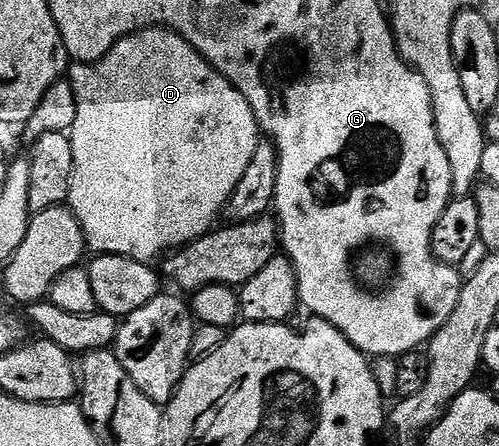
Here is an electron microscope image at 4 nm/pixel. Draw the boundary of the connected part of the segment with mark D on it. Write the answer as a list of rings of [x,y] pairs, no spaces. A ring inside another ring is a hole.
[[[149,28],[127,34],[125,38],[121,38],[114,44],[114,48],[110,48],[110,52],[104,58],[96,62],[75,63],[70,70],[70,81],[77,100],[77,115],[70,131],[74,152],[74,172],[70,180],[70,196],[67,205],[71,207],[78,224],[81,225],[87,249],[91,252],[93,250],[92,254],[96,256],[117,254],[133,258],[134,261],[152,264],[155,263],[156,257],[159,259],[169,252],[189,246],[194,240],[209,233],[217,225],[216,213],[219,210],[221,213],[227,207],[234,188],[238,188],[246,168],[250,168],[250,160],[254,160],[254,152],[262,141],[260,125],[256,122],[246,96],[242,96],[239,88],[215,66],[207,62],[183,35],[167,28]]]

